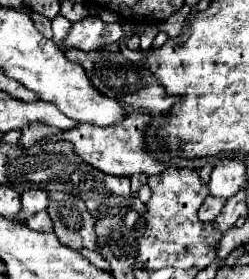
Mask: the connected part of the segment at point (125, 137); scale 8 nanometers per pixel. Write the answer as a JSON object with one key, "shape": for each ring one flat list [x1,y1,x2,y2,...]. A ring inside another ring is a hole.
{"shape":[[128,109,128,117,120,121,118,125,108,127,96,127,96,125,76,125,74,129,62,131,58,135,46,137,44,141,70,141,74,147,74,153,88,165,100,169,108,175,118,177,130,177,134,173,146,173,146,175,158,175,164,171,164,163,158,163,152,153,144,149,144,129,148,125,150,117,142,115,136,109]]}

